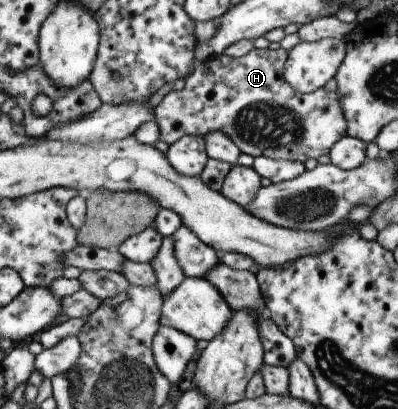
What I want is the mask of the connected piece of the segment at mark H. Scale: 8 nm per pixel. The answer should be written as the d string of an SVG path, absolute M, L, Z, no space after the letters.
M252 48L237 58L220 54L195 63L193 70L184 79L183 88L170 91L154 107L159 139L170 145L184 136L204 137L208 132L218 130L232 140L240 154L251 158L263 155L273 160L303 164L308 158L316 160L326 156L332 145L347 135L339 95L336 91L325 91L323 87L309 94L295 92L281 76L286 58L287 51L282 48Z

